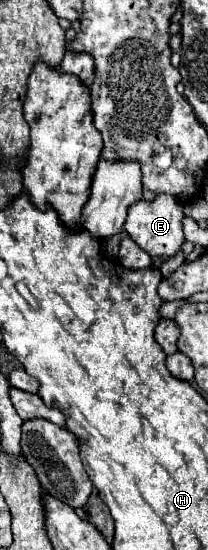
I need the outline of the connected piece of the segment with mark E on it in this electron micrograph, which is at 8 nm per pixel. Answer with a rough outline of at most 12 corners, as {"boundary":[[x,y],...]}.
{"boundary":[[156,195],[128,207],[124,231],[150,257],[184,243],[182,201]]}

